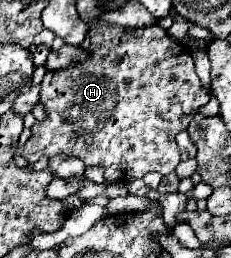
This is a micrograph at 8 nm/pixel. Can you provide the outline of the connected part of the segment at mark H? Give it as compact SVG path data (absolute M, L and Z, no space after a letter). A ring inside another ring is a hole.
M94 21L90 25L88 59L66 69L48 71L40 87L40 103L46 107L48 119L32 127L32 137L24 145L22 157L34 163L38 157L64 153L82 159L86 165L102 165L106 171L106 185L122 183L126 177L128 181L140 179L148 171L158 171L162 175L172 173L180 163L176 135L184 131L192 115L210 101L210 91L202 87L194 71L194 59L184 43L174 41L162 27L132 29L106 21Z

